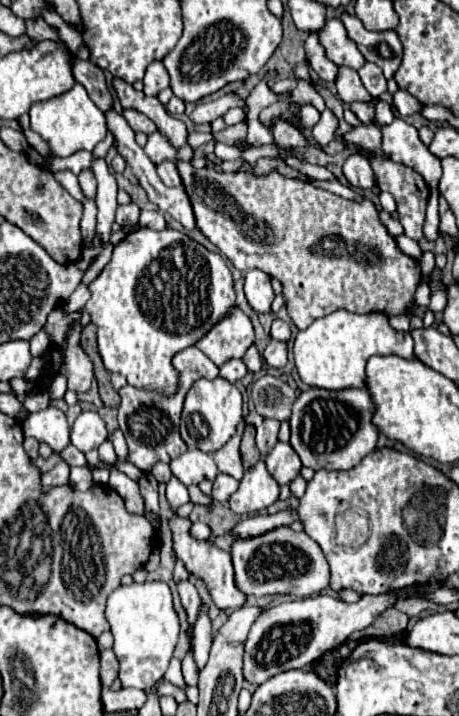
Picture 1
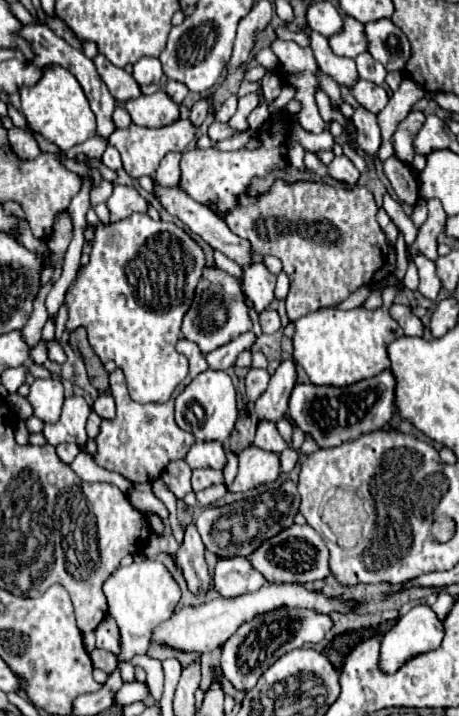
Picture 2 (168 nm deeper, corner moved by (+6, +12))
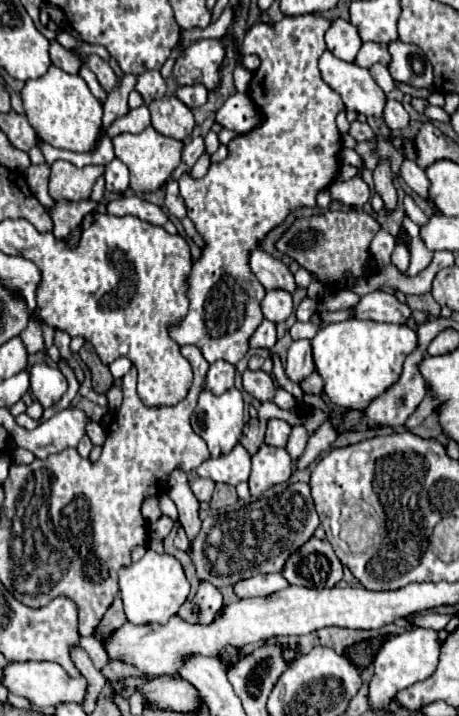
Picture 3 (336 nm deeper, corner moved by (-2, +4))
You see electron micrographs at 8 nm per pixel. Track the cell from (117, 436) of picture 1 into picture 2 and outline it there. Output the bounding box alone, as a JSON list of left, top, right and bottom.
[92,394,114,420]

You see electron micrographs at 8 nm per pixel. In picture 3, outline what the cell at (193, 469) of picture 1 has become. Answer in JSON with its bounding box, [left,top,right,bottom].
[196,444,250,486]

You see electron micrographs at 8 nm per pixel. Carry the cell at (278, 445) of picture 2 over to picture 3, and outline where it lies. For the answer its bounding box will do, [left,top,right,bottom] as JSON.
[266,420,290,448]

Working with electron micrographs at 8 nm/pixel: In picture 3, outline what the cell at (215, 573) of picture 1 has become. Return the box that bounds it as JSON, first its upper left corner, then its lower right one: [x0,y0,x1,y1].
[234,574,288,598]

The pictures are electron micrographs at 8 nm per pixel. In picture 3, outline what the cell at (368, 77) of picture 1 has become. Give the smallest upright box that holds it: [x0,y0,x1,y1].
[370,64,396,94]

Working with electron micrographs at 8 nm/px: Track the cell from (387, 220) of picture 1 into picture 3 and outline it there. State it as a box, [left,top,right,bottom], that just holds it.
[312,320,418,408]

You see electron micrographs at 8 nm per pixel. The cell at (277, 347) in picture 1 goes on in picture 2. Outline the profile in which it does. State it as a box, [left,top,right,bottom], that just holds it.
[206,332,256,370]

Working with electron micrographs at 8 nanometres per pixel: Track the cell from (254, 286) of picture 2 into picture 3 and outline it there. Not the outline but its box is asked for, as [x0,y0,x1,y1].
[262,288,294,324]

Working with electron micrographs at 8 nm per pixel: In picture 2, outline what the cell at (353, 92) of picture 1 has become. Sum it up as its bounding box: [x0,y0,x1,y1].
[352,80,388,114]

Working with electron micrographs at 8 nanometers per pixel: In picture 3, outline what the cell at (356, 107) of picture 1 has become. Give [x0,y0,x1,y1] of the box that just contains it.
[374,158,396,210]

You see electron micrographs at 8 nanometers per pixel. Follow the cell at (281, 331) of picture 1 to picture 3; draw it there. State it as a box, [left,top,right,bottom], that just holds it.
[250,320,276,350]

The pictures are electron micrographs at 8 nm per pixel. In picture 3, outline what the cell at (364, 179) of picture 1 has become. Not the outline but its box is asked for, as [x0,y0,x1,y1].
[328,174,370,206]

